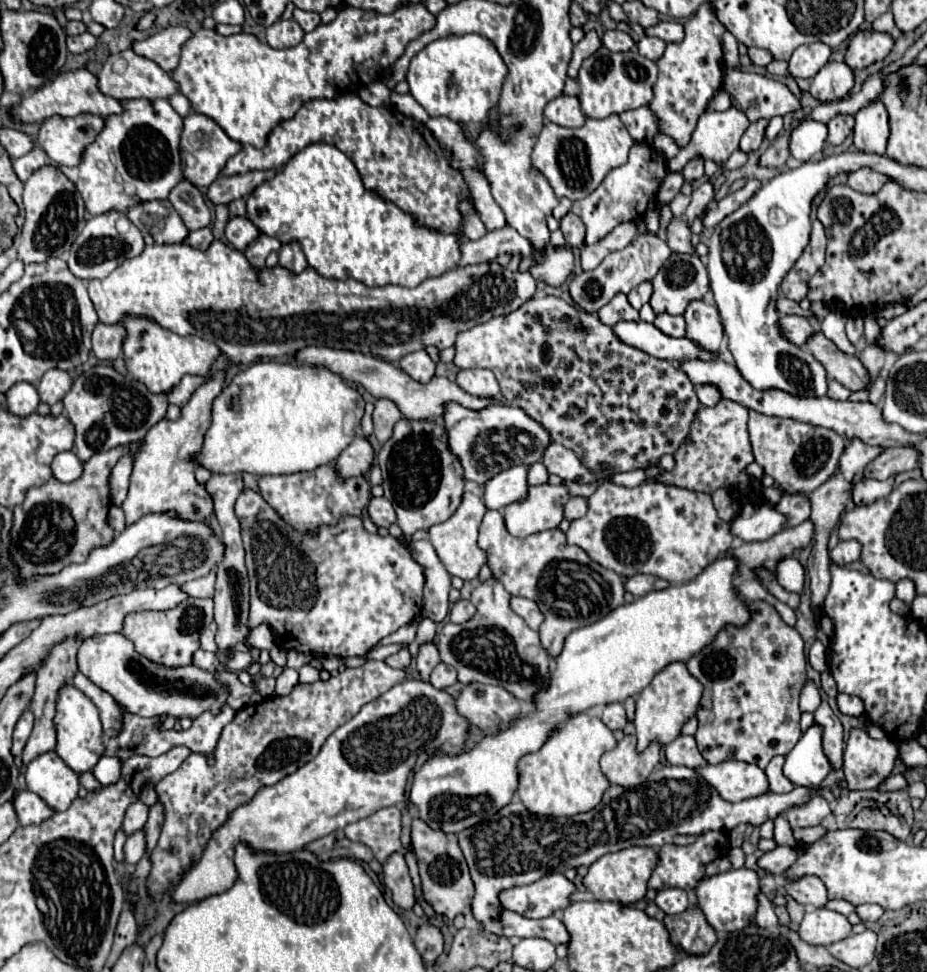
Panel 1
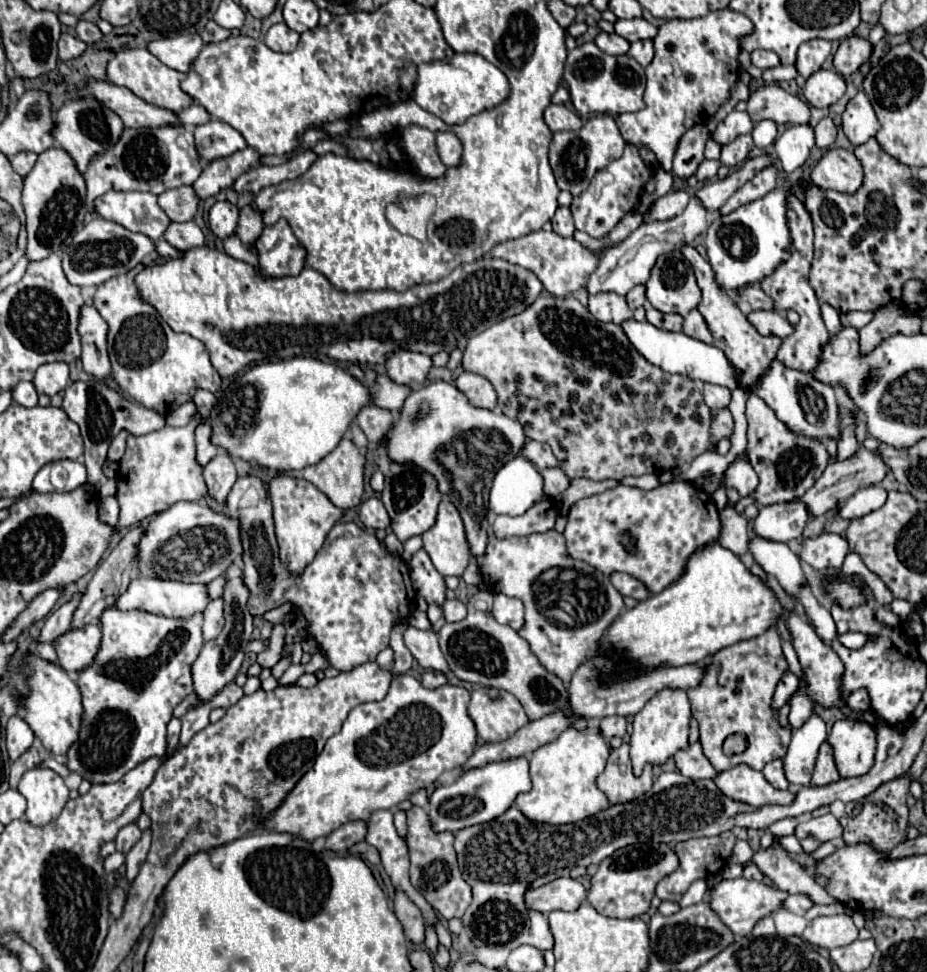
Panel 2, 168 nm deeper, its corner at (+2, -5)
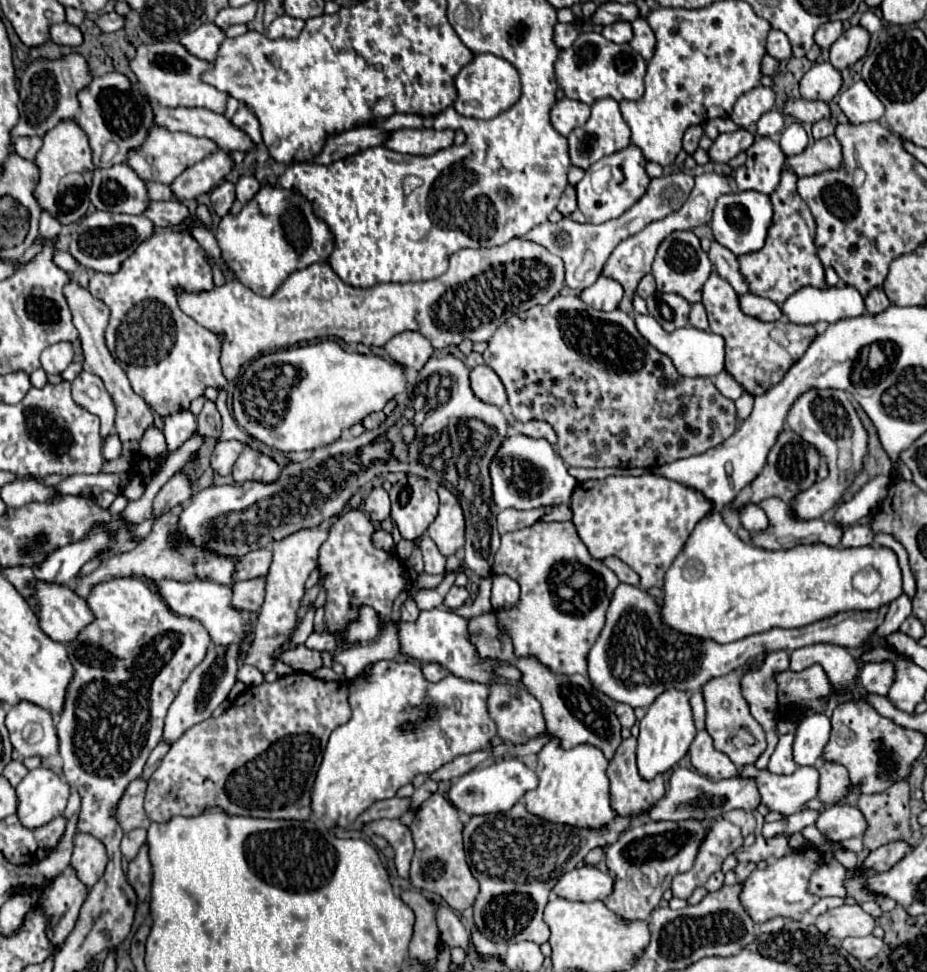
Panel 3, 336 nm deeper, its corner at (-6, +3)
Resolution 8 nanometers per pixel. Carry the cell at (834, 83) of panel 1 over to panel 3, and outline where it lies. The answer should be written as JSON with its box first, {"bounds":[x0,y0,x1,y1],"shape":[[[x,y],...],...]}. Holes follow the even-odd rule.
{"bounds":[801,62,841,102],"shape":[[[829,62],[813,64],[811,70],[801,78],[801,96],[807,100],[831,102],[841,90],[841,72]]]}

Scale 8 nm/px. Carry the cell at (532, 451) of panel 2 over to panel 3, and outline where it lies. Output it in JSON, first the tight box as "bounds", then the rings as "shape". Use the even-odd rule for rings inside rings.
{"bounds":[513,420,557,446],"shape":[[[531,420],[531,422],[513,422],[513,430],[517,434],[525,434],[529,438],[545,438],[551,446],[557,444],[557,434],[555,430],[547,424],[547,422],[541,422],[541,420]]]}

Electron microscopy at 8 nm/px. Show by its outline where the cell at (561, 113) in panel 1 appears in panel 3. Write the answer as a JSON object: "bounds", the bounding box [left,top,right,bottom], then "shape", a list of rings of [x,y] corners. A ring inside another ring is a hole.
{"bounds":[551,98,591,136],"shape":[[[563,98],[563,100],[559,100],[551,108],[551,124],[553,124],[553,128],[557,132],[561,132],[563,136],[567,136],[573,128],[583,126],[587,122],[589,112],[591,112],[591,108],[587,104]]]}

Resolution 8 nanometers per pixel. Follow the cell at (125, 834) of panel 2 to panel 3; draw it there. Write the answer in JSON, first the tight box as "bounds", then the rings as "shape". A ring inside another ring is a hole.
{"bounds":[121,828,147,860],"shape":[[[137,828],[137,830],[131,830],[123,836],[123,842],[121,842],[121,854],[127,858],[127,860],[133,860],[135,854],[139,852],[139,848],[145,844],[147,840],[147,830],[143,828]]]}

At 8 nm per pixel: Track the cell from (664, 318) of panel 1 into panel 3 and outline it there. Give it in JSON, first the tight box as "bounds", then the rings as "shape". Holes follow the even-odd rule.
{"bounds":[647,292,691,332],"shape":[[[655,292],[647,298],[649,314],[667,330],[673,332],[677,328],[683,328],[689,324],[689,310],[691,304],[681,298],[679,294],[663,294]]]}

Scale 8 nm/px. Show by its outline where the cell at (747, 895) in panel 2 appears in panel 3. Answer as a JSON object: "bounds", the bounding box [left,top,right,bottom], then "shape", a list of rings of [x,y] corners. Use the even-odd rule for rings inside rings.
{"bounds":[741,848,823,924],"shape":[[[803,848],[797,854],[785,856],[781,860],[777,860],[775,864],[769,864],[765,870],[755,870],[747,880],[741,882],[741,906],[745,908],[745,912],[753,918],[753,922],[761,924],[767,922],[775,916],[783,916],[783,918],[793,918],[799,920],[801,914],[805,910],[809,910],[819,898],[807,892],[807,884],[809,884],[809,876],[813,874],[813,870],[823,862],[819,850],[815,848]]]}

